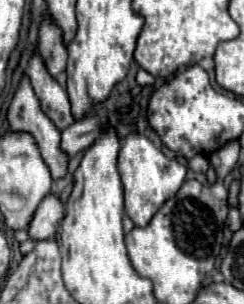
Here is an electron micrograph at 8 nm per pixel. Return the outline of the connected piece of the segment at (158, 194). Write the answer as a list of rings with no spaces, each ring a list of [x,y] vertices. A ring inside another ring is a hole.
[[[129,134],[119,150],[119,174],[125,188],[125,212],[135,226],[147,226],[153,214],[171,198],[185,182],[187,168],[181,162],[171,162],[151,140],[139,134]]]

